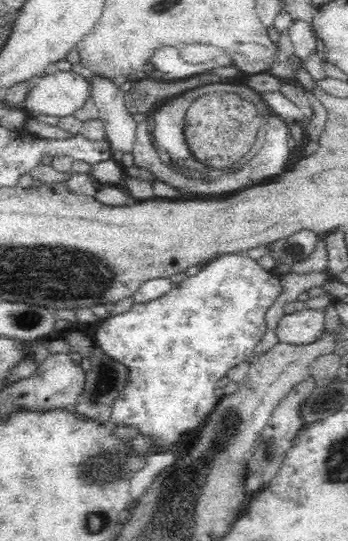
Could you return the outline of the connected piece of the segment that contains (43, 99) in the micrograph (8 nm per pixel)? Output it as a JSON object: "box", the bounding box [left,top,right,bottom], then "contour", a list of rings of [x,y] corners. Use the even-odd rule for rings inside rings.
{"box":[26,70,91,118],"contour":[[[58,70],[54,74],[44,74],[37,76],[26,98],[26,111],[30,117],[36,118],[38,115],[53,115],[62,117],[73,114],[79,110],[90,97],[91,84],[86,76],[73,71]]]}

